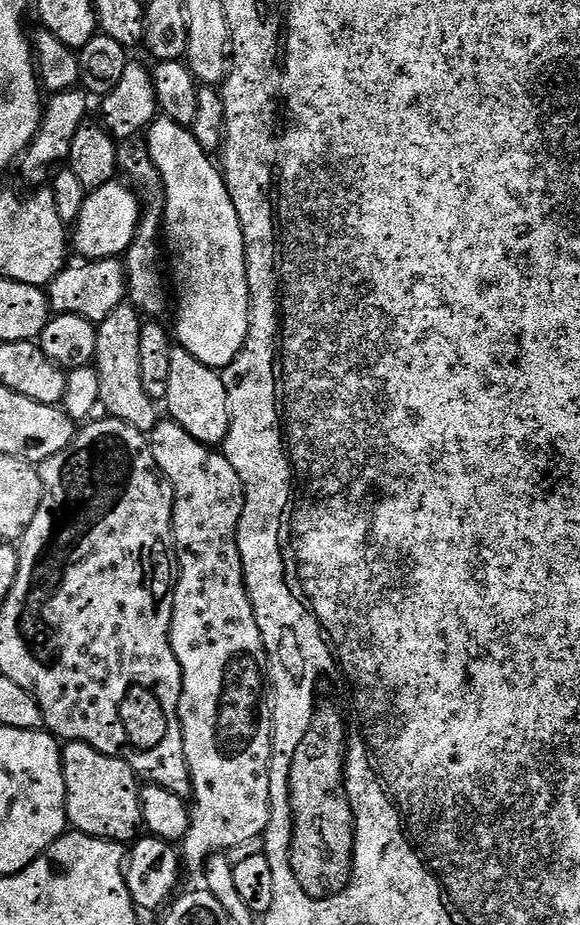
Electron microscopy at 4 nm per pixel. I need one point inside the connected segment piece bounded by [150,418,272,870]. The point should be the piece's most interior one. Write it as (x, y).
(226, 720)

